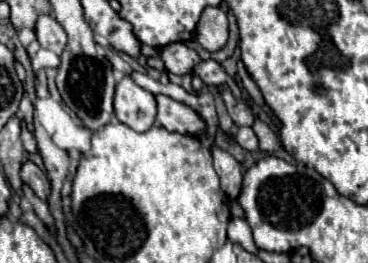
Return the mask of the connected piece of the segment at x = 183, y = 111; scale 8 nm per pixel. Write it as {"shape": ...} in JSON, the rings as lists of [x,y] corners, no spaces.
{"shape":[[[164,94],[154,96],[156,104],[158,104],[158,114],[156,120],[170,132],[178,132],[178,134],[198,134],[198,132],[206,132],[206,122],[202,118],[198,118],[198,114],[182,104],[176,102]]]}

